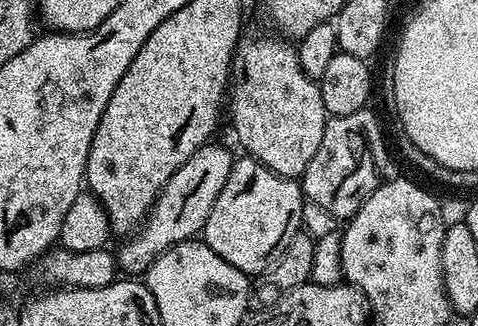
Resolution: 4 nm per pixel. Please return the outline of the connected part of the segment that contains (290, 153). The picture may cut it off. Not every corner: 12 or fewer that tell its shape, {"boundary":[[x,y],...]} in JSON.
{"boundary":[[246,34],[228,96],[245,155],[300,178],[324,138],[319,81]]}

